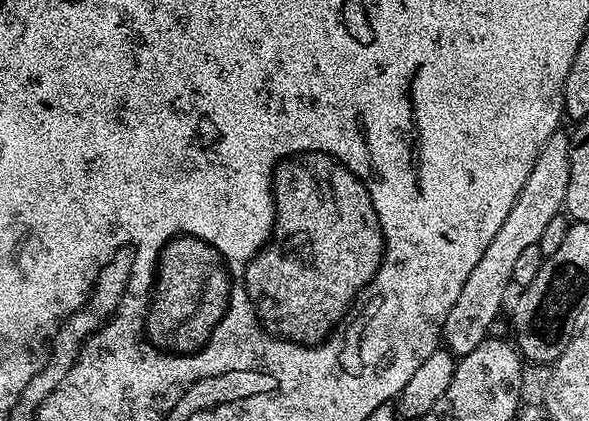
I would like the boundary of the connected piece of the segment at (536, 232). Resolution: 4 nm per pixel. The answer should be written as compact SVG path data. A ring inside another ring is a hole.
M562 128L552 132L544 148L540 148L536 164L532 164L532 172L528 172L528 180L524 180L524 188L520 188L520 196L516 196L516 204L512 204L512 212L508 212L504 224L500 224L500 232L492 236L492 244L484 248L484 256L480 256L468 280L464 280L464 288L460 288L456 304L452 304L452 312L448 312L444 320L441 341L451 354L461 356L472 352L472 348L491 337L493 330L490 329L506 302L506 289L512 286L512 268L516 260L527 248L538 245L552 216L563 213L564 196L568 196L569 155L569 133Z

